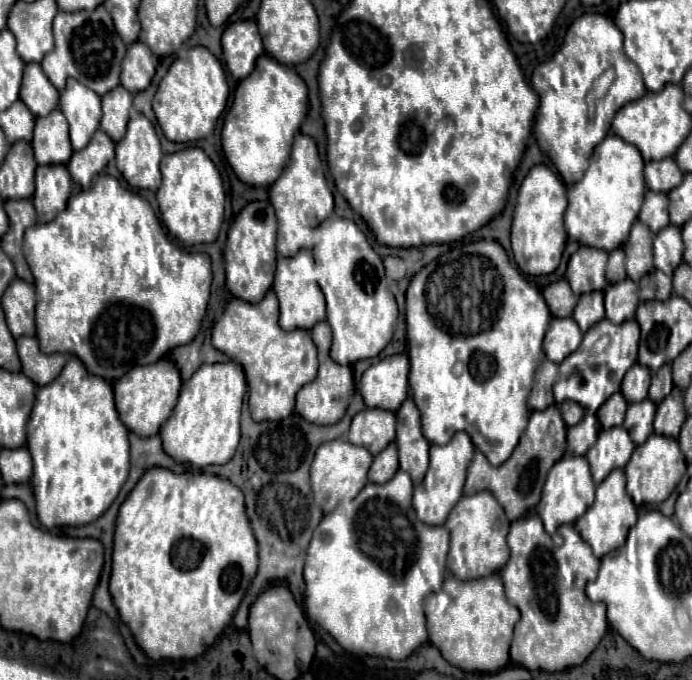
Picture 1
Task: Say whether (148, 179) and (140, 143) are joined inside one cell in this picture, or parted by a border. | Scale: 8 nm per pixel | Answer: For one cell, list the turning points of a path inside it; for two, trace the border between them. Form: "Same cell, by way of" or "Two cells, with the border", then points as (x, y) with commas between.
Same cell, by way of (153, 173)

